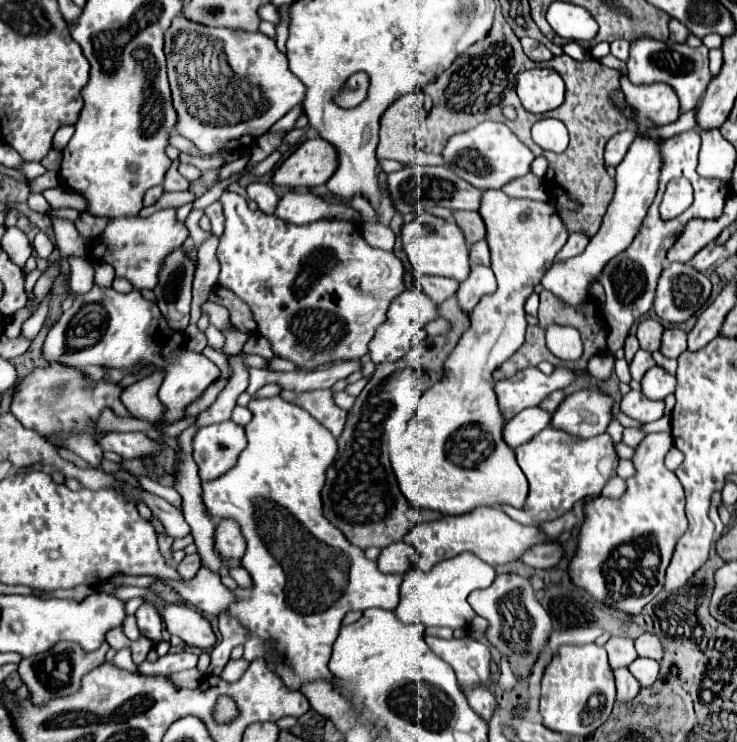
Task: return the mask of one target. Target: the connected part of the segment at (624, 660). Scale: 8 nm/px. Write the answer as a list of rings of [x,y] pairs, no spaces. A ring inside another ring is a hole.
[[[624,636],[610,638],[604,644],[604,648],[608,652],[608,662],[610,662],[610,668],[612,670],[622,668],[622,666],[628,666],[638,656],[636,650],[634,650],[634,640],[632,638],[624,638]]]

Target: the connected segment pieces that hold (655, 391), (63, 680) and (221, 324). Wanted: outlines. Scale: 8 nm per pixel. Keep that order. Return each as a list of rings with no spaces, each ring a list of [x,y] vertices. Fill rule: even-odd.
[[[654,366],[644,374],[644,378],[640,380],[640,386],[642,386],[640,390],[642,390],[642,394],[646,394],[646,398],[664,400],[668,394],[674,392],[676,378],[672,374],[668,374],[664,368]]]
[[[56,642],[56,646],[52,646],[50,650],[42,652],[42,654],[22,658],[22,662],[18,664],[18,672],[20,672],[24,684],[30,690],[32,702],[34,704],[44,704],[46,700],[64,696],[66,692],[78,692],[82,676],[104,662],[104,656],[106,656],[108,648],[110,648],[108,642],[102,642],[102,646],[98,650],[84,652],[76,642]]]
[[[214,302],[214,304],[202,304],[200,310],[202,310],[204,314],[208,314],[210,324],[216,326],[218,330],[224,330],[224,328],[230,324],[230,314],[228,314],[228,310],[226,310],[224,306],[216,304],[216,302]]]

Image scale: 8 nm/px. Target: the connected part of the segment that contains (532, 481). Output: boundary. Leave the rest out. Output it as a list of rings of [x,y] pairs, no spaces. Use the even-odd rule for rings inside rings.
[[[550,426],[544,428],[530,442],[514,448],[514,454],[518,466],[528,478],[530,492],[524,508],[520,510],[512,506],[498,506],[498,508],[502,508],[510,518],[518,520],[524,526],[538,526],[542,522],[560,518],[584,496],[600,494],[604,484],[612,476],[616,476],[618,466],[618,456],[614,452],[614,444],[608,434],[582,440],[582,438],[570,438],[570,434]]]

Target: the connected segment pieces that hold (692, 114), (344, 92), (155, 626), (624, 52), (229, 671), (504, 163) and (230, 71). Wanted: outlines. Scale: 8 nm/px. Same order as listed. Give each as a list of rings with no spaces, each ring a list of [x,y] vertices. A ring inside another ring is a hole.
[[[694,108],[694,110],[686,112],[686,114],[680,114],[680,118],[674,122],[676,134],[680,134],[680,132],[686,132],[686,130],[692,130],[692,128],[696,128],[696,110],[698,110],[698,108]]]
[[[358,72],[358,74],[352,74],[352,78],[348,78],[348,82],[334,96],[334,100],[342,108],[354,108],[358,102],[366,98],[366,90],[368,90],[368,76]]]
[[[144,602],[138,612],[136,612],[136,620],[138,620],[138,628],[142,632],[142,636],[150,638],[152,642],[160,642],[160,630],[162,630],[162,618],[156,610],[154,604]]]
[[[626,40],[612,42],[612,56],[616,56],[618,60],[628,60],[628,50],[630,50],[630,42]]]
[[[240,658],[240,660],[230,660],[230,662],[226,664],[226,668],[222,670],[220,676],[222,676],[226,682],[236,682],[236,680],[242,678],[242,674],[246,672],[246,668],[248,668],[248,662],[246,662],[244,658]]]
[[[482,122],[476,128],[454,134],[446,142],[442,150],[442,158],[444,164],[462,180],[470,182],[478,190],[490,190],[490,188],[502,188],[510,180],[528,174],[534,154],[516,138],[514,132],[510,132],[506,124]]]
[[[176,16],[172,26],[166,30],[168,58],[168,80],[172,90],[172,106],[178,114],[176,134],[188,138],[202,154],[214,154],[220,150],[242,150],[258,136],[266,134],[274,122],[278,122],[288,110],[304,102],[306,86],[288,68],[284,52],[276,48],[276,42],[260,32],[210,28]]]

